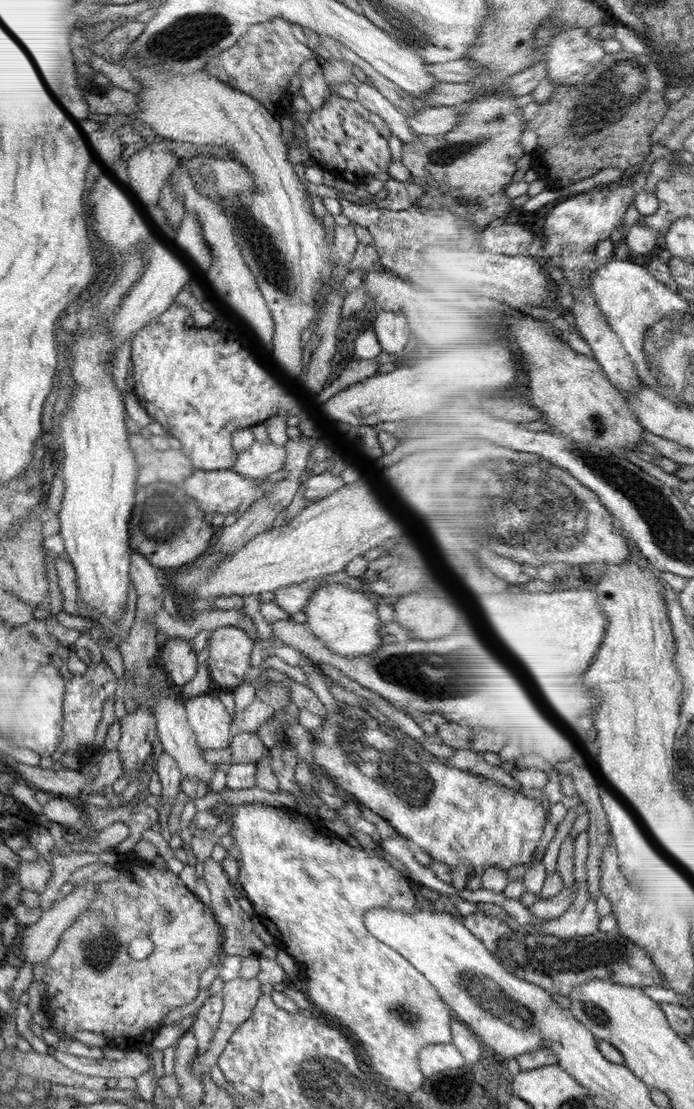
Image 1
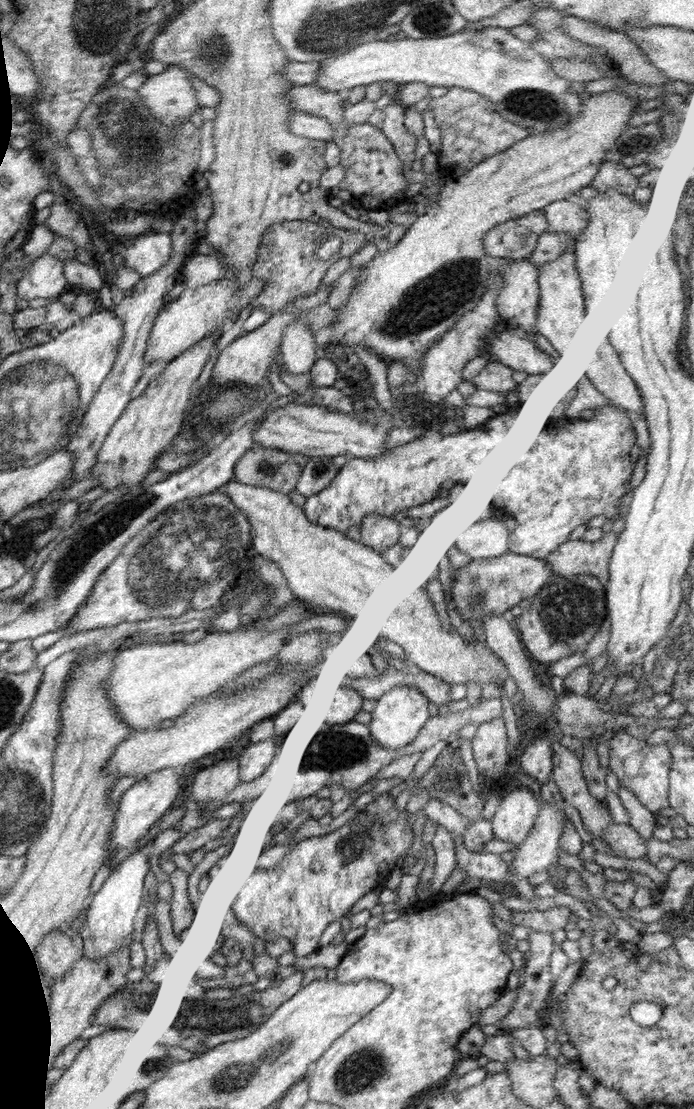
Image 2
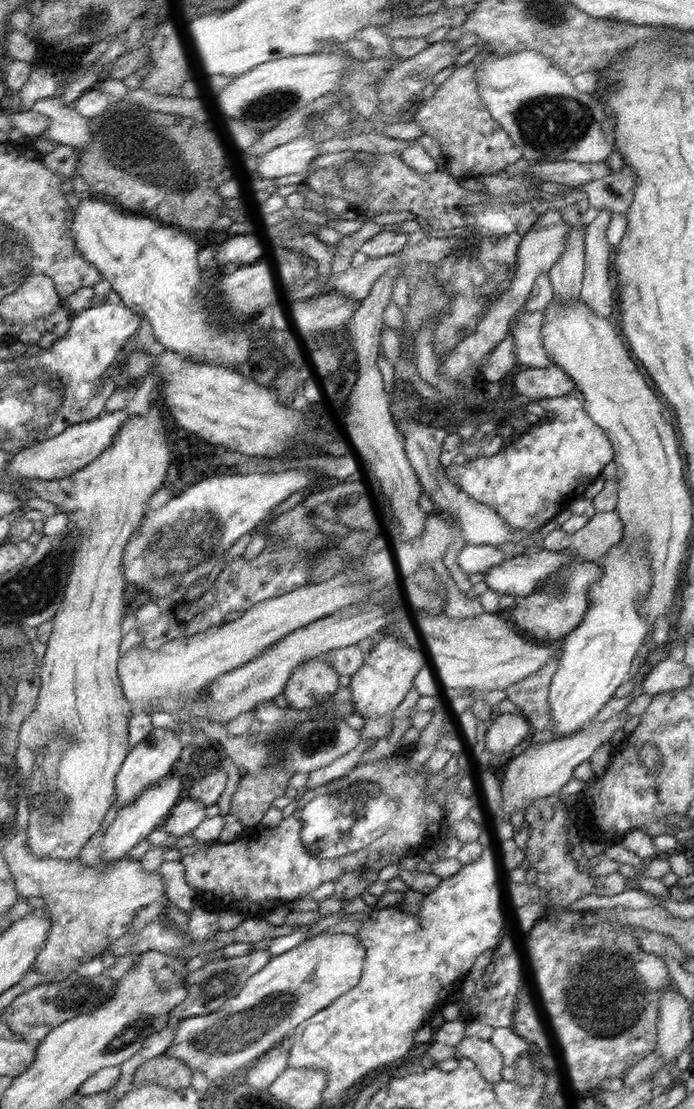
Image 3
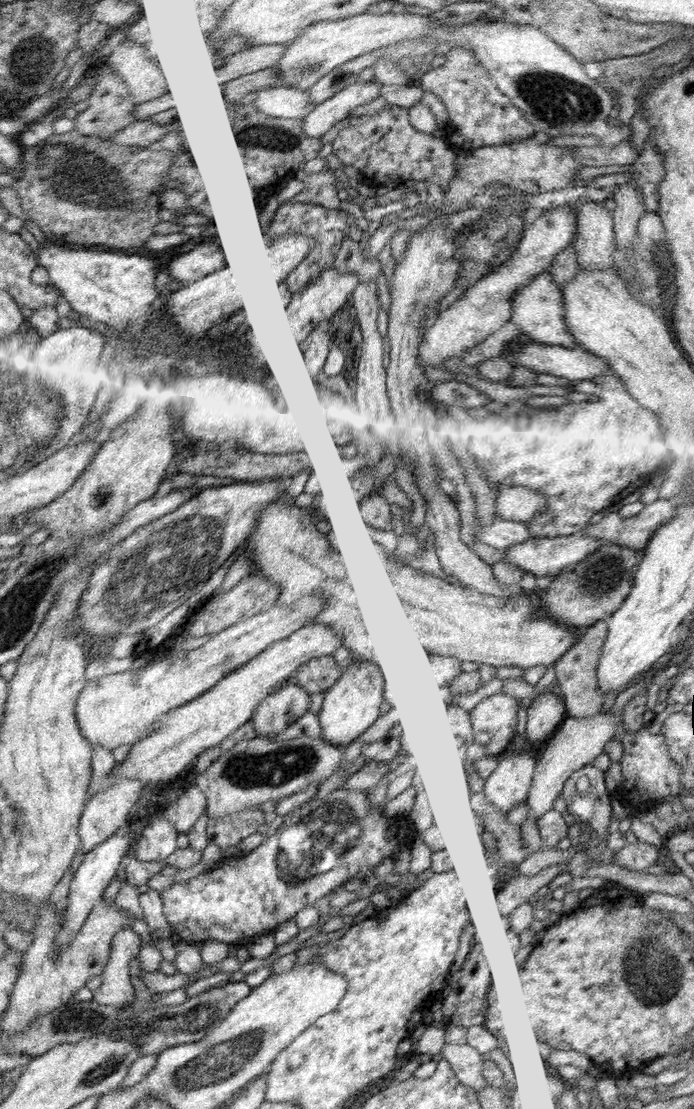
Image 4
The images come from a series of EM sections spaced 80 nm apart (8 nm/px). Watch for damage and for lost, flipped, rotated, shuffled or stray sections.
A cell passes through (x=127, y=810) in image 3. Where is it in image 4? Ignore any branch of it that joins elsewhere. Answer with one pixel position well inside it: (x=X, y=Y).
(x=97, y=873)

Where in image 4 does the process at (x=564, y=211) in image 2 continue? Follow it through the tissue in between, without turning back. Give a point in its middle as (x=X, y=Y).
(x=594, y=246)

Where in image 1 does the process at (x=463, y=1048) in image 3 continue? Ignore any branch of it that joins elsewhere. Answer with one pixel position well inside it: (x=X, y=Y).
(x=238, y=997)

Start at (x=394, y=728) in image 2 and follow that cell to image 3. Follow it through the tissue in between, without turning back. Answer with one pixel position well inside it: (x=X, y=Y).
(x=378, y=689)

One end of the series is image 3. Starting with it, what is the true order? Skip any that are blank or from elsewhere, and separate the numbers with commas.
3, 4, 1, 2

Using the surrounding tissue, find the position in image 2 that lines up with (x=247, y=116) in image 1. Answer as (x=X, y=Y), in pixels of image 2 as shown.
(x=480, y=183)

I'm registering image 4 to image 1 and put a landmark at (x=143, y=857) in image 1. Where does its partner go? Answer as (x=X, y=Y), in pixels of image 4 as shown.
(x=591, y=902)

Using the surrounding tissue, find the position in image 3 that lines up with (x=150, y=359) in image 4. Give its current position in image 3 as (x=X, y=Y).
(x=174, y=346)

